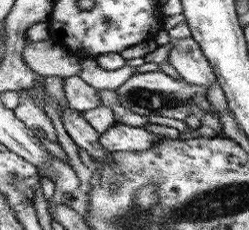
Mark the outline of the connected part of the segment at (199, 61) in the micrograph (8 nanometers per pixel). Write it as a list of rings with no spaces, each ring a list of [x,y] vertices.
[[[193,37],[170,41],[167,62],[178,72],[184,82],[208,89],[216,76],[198,42]]]

